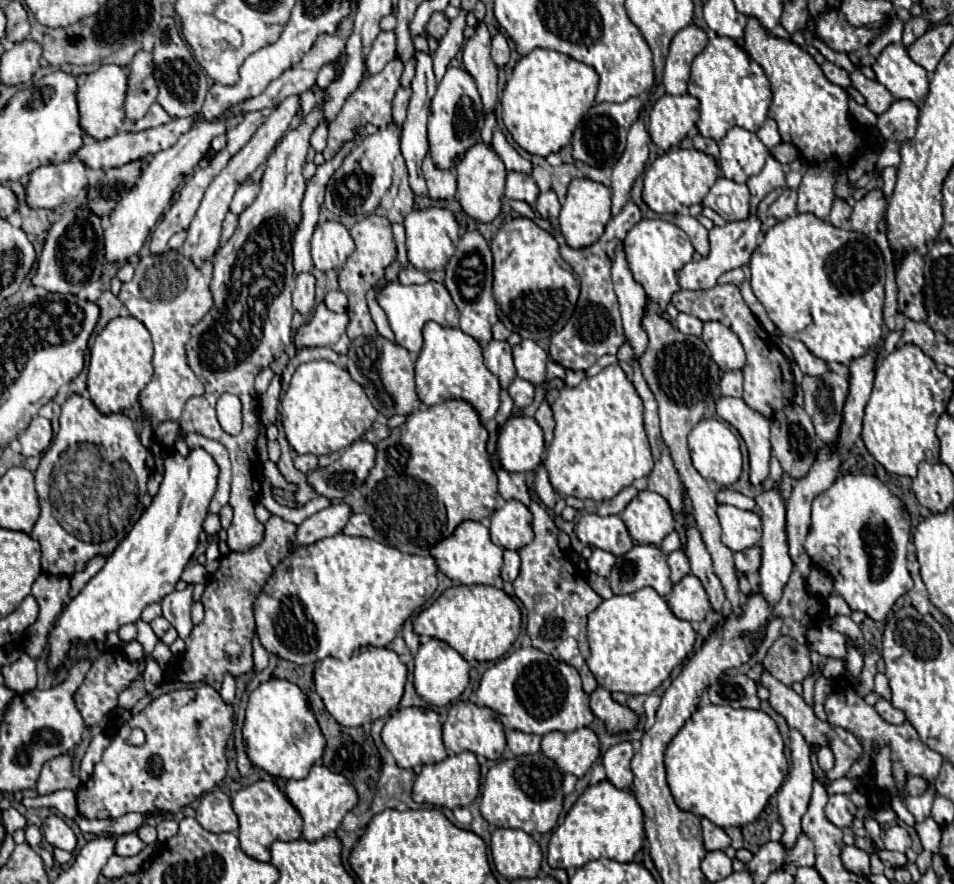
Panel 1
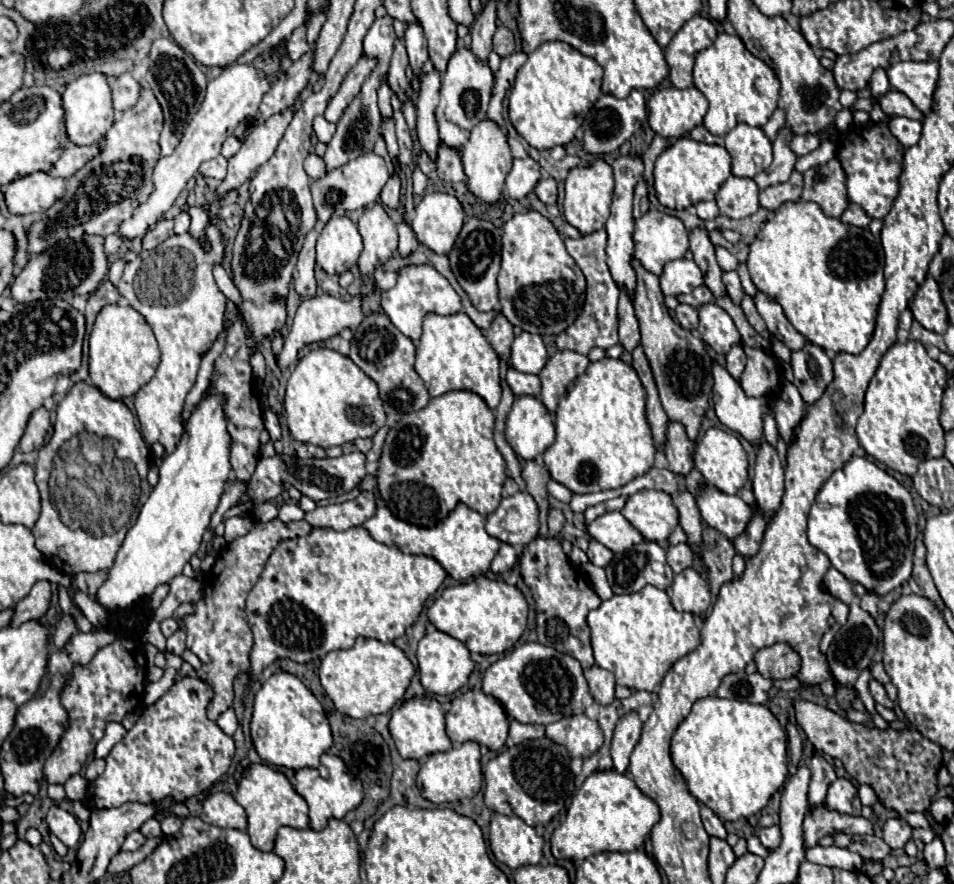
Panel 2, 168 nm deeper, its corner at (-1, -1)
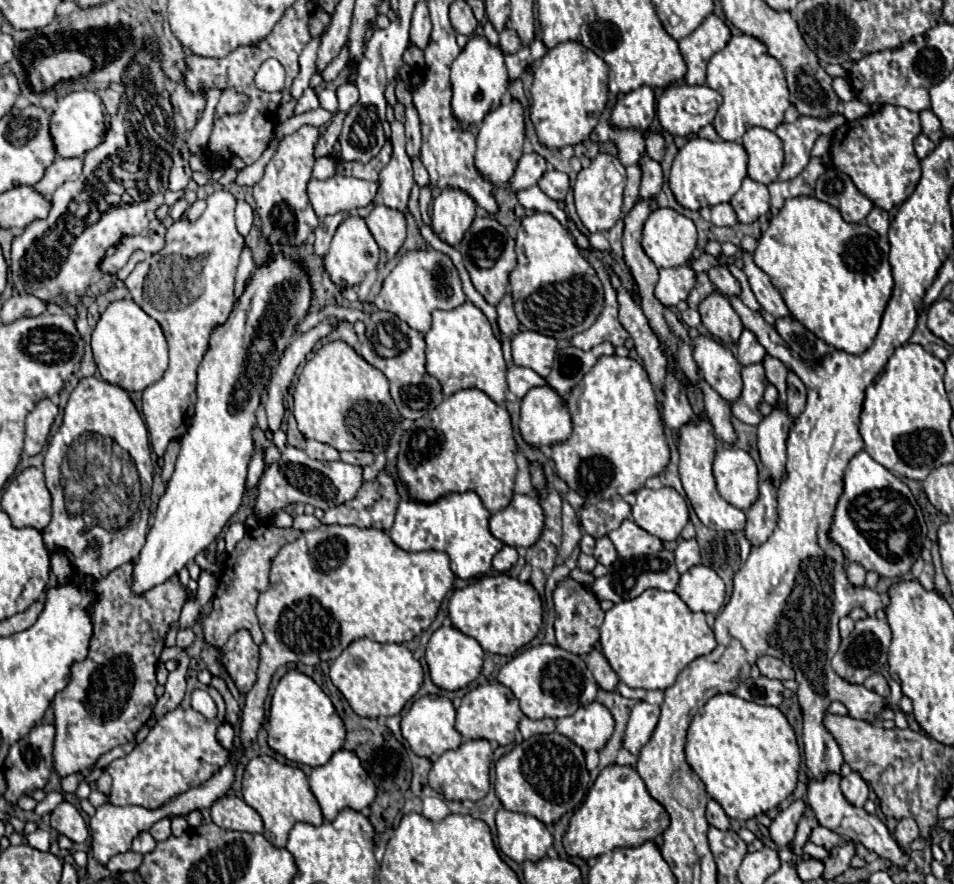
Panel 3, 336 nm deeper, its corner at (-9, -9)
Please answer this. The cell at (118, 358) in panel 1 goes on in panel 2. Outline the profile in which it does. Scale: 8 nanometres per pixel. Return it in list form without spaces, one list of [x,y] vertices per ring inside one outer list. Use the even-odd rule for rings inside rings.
[[[104,306],[90,334],[90,380],[110,400],[134,396],[154,376],[160,362],[156,338],[144,316],[132,306]]]

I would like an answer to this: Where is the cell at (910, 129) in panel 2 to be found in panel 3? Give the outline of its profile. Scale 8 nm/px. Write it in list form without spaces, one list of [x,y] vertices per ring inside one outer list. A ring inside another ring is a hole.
[[[920,134],[920,136],[916,138],[914,146],[916,146],[916,154],[918,154],[918,158],[920,158],[920,160],[922,160],[922,158],[926,158],[926,156],[936,148],[936,144],[934,144],[930,138],[926,138],[924,134]]]

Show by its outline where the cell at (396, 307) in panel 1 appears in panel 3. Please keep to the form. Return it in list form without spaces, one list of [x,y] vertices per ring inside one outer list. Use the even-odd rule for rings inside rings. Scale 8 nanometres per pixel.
[[[422,248],[422,250],[408,250],[396,268],[386,276],[380,294],[376,296],[376,306],[380,310],[396,312],[400,320],[404,320],[410,328],[416,328],[420,332],[428,332],[430,328],[430,314],[432,310],[448,310],[456,308],[466,302],[466,294],[462,290],[460,276],[450,260],[450,256],[434,250],[434,248]]]

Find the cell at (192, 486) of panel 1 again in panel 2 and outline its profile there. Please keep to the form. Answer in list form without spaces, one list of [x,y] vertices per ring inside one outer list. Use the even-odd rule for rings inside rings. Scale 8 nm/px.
[[[204,394],[202,402],[184,424],[186,432],[176,450],[164,456],[160,466],[160,480],[144,502],[136,524],[128,530],[114,566],[108,570],[106,582],[96,592],[96,602],[106,612],[130,612],[140,600],[146,602],[156,586],[170,584],[174,576],[182,574],[184,564],[198,552],[202,534],[210,526],[226,480],[230,476],[228,448],[230,436],[226,432],[226,416],[222,412],[222,398]]]

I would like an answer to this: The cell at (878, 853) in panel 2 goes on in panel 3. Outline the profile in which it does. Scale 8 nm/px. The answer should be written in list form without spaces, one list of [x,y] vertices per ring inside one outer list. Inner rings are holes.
[[[820,824],[810,832],[808,840],[814,842],[816,846],[822,846],[822,848],[828,848],[828,850],[832,850],[836,844],[840,844],[840,836],[836,836],[836,832],[832,832],[832,830],[828,830]]]

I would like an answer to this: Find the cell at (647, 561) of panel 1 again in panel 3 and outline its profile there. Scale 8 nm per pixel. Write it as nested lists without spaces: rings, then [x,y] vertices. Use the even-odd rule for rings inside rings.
[[[668,550],[650,554],[650,556],[638,556],[638,558],[618,558],[610,568],[608,574],[602,578],[596,578],[590,586],[592,594],[598,600],[612,600],[612,602],[622,602],[622,600],[632,600],[640,596],[646,588],[658,588],[658,590],[674,590],[680,580],[680,574],[674,564],[674,554]]]

